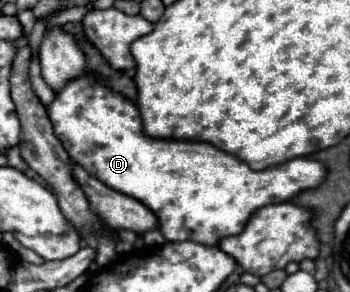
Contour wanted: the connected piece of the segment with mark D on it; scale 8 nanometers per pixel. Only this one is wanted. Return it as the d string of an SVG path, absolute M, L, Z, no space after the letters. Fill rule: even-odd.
M87 67L83 75L67 81L63 91L55 93L55 99L49 105L49 119L53 123L55 135L71 159L111 189L117 189L119 193L145 203L159 217L161 233L171 243L195 241L207 247L215 247L225 237L241 235L257 209L271 203L291 201L307 189L317 189L327 177L327 165L309 157L299 157L297 161L287 161L285 165L277 165L265 171L253 171L245 161L219 151L209 143L151 139L141 129L141 117L135 103L111 89L105 79L91 67Z

